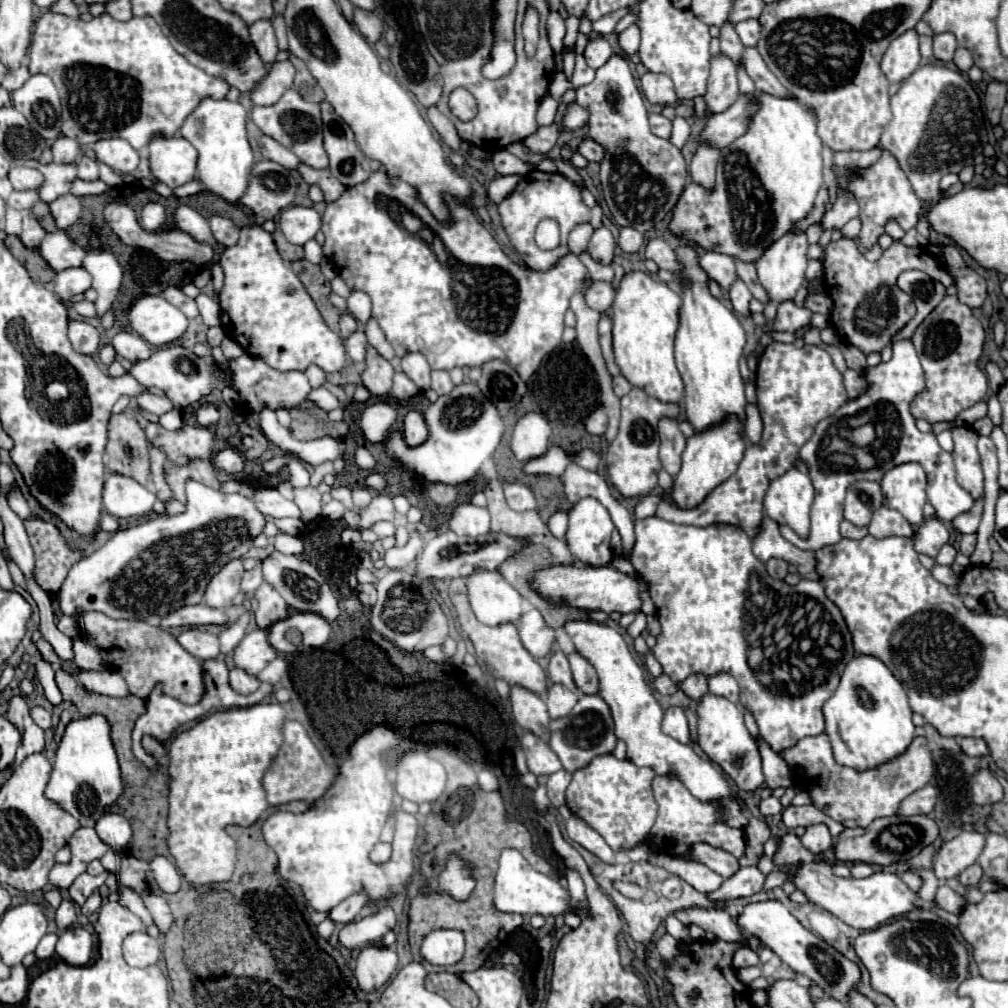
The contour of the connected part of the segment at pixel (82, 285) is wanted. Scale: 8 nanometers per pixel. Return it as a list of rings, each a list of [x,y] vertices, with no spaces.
[[[66,268],[56,274],[54,288],[56,288],[56,294],[64,302],[68,302],[74,294],[84,294],[90,288],[90,282],[92,282],[92,276],[88,276],[84,268]]]

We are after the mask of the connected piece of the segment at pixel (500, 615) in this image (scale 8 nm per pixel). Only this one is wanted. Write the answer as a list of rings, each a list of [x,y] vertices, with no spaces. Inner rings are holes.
[[[476,568],[466,578],[468,600],[482,624],[496,626],[516,622],[524,610],[524,598],[496,570]]]

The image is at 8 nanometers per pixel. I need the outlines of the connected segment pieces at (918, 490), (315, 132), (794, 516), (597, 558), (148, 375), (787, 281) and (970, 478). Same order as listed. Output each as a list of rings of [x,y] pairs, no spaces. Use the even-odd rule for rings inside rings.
[[[916,462],[894,466],[884,474],[880,484],[886,506],[898,510],[912,526],[918,526],[922,522],[922,508],[926,504],[924,468]]]
[[[286,90],[282,98],[272,106],[254,106],[252,108],[252,122],[270,138],[290,148],[300,162],[322,170],[328,166],[328,156],[322,146],[322,120],[320,120],[320,106],[314,102],[304,100],[296,90]]]
[[[790,468],[786,474],[772,480],[766,498],[764,512],[778,524],[788,524],[798,536],[808,536],[810,506],[814,500],[814,486],[808,474]]]
[[[582,498],[570,508],[568,518],[570,522],[568,522],[568,532],[566,532],[566,542],[572,556],[590,566],[606,566],[614,558],[612,548],[610,548],[610,534],[614,530],[614,522],[610,520],[608,510],[596,498]]]
[[[168,346],[168,348],[156,350],[148,360],[134,362],[128,374],[134,376],[142,386],[148,386],[148,388],[156,386],[164,390],[176,408],[186,408],[190,404],[196,404],[218,384],[216,368],[208,366],[202,358],[198,358],[196,354],[192,354],[182,346]]]
[[[820,190],[820,196],[816,198],[816,204],[814,204],[814,210],[810,212],[810,216],[798,220],[790,232],[786,232],[780,240],[772,242],[764,252],[762,256],[754,262],[756,264],[756,270],[758,270],[758,280],[760,284],[766,288],[766,292],[770,294],[770,298],[774,302],[786,302],[786,300],[794,300],[798,288],[806,282],[804,280],[804,272],[806,272],[806,266],[808,266],[808,260],[806,260],[806,250],[808,250],[808,240],[806,240],[806,230],[820,222],[824,210],[826,210],[826,204],[828,204],[828,194],[826,190]],[[794,230],[800,230],[800,232],[794,232]]]
[[[958,426],[952,430],[954,436],[954,466],[956,466],[956,482],[976,500],[982,496],[984,488],[984,478],[982,478],[982,468],[980,468],[980,456],[976,450],[978,434],[974,428]]]

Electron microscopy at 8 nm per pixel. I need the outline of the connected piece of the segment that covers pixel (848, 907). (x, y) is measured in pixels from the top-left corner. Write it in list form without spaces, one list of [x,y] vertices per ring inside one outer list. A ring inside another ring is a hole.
[[[786,834],[780,838],[778,850],[774,854],[776,866],[798,866],[794,870],[794,884],[808,896],[808,902],[828,910],[844,924],[856,930],[874,930],[888,922],[890,918],[904,916],[912,910],[918,910],[920,904],[916,900],[916,892],[912,892],[896,874],[890,872],[874,872],[868,878],[838,878],[832,874],[832,864],[820,860],[816,854],[808,852],[796,834]]]

